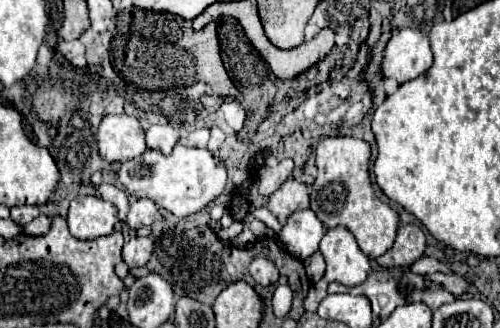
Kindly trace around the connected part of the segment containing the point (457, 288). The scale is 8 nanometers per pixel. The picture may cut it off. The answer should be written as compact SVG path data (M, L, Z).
M436 272L436 274L426 274L424 278L440 284L444 290L452 292L454 296L462 296L462 292L470 286L470 282L460 274L440 274L440 272Z

